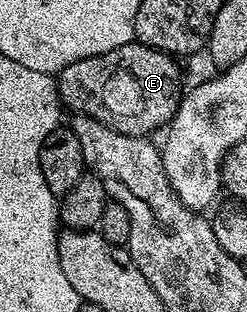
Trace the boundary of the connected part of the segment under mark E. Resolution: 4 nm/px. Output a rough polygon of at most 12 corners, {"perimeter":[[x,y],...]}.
{"perimeter":[[135,40],[58,75],[61,103],[131,138],[167,127],[173,55]]}

